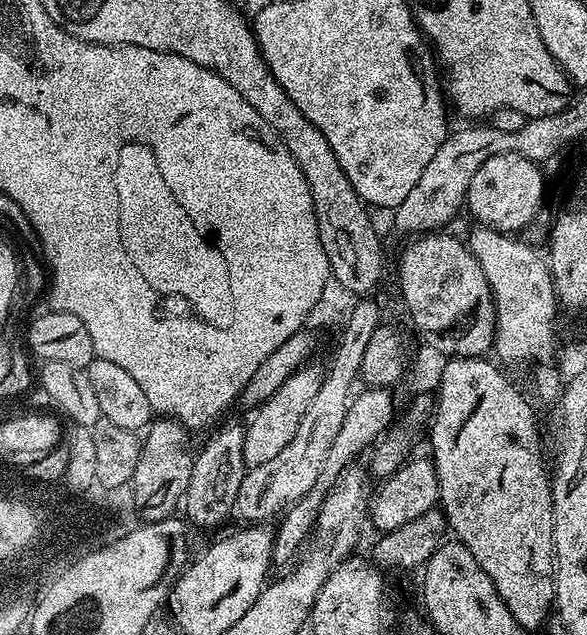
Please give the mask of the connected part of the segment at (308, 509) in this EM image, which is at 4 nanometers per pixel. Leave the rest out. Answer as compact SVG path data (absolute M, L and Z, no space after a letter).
M363 388L360 394L358 391L350 399L350 406L344 423L341 424L341 430L338 432L337 438L333 441L333 446L329 449L328 455L326 455L325 464L321 468L317 482L313 484L313 488L309 490L306 496L282 512L277 522L279 523L279 527L274 527L273 533L275 539L273 540L271 560L276 567L283 565L283 567L286 567L304 549L303 541L307 537L307 541L312 537L319 509L325 500L325 496L333 488L333 484L337 484L337 480L345 472L345 468L356 465L358 458L355 457L362 450L364 452L370 451L375 443L387 433L392 423L396 421L395 398L391 393L392 391L387 388Z

